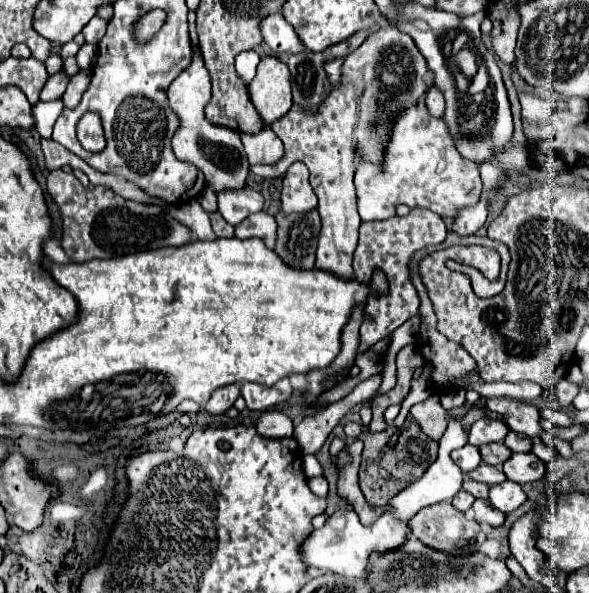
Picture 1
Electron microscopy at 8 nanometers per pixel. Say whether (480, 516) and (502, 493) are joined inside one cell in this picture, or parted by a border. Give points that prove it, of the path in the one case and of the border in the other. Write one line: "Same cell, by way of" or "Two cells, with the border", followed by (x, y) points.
Two cells, with the border (488, 499), (491, 501), (491, 504), (495, 508), (497, 508), (497, 510), (504, 512), (506, 515)

